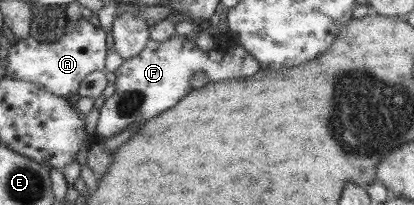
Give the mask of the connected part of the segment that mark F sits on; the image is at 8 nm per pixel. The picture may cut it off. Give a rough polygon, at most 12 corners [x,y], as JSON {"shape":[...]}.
{"shape":[[177,34],[122,60],[95,138],[111,138],[207,83],[251,76],[239,46],[201,52]]}

